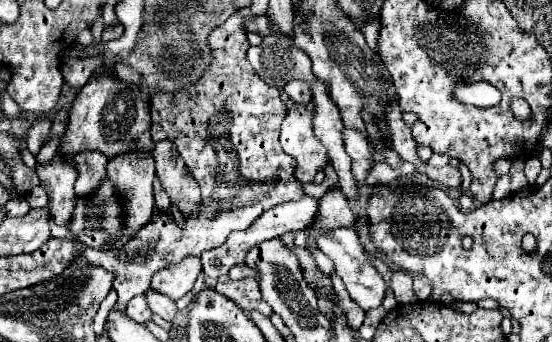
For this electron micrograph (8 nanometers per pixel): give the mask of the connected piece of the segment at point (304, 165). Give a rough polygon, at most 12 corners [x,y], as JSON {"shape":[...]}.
{"shape":[[312,102],[294,104],[280,142],[302,184],[330,166],[314,136]]}

